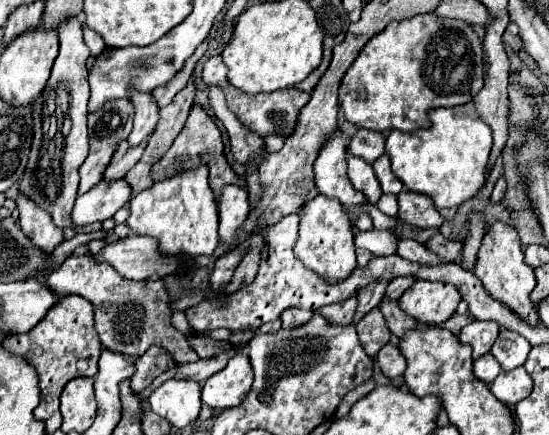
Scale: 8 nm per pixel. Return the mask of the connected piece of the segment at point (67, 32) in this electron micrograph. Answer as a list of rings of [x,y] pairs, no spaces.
[[[70,17],[60,25],[60,53],[54,61],[50,79],[42,91],[42,95],[32,103],[34,111],[34,137],[28,167],[20,181],[20,191],[26,193],[32,201],[36,201],[42,209],[52,215],[52,221],[60,229],[74,229],[77,233],[89,233],[102,229],[102,223],[91,226],[76,227],[72,225],[70,213],[76,201],[76,191],[80,183],[78,169],[88,155],[88,127],[86,127],[86,105],[88,105],[88,69],[86,61],[90,57],[90,49],[82,39],[82,25],[78,17]]]

